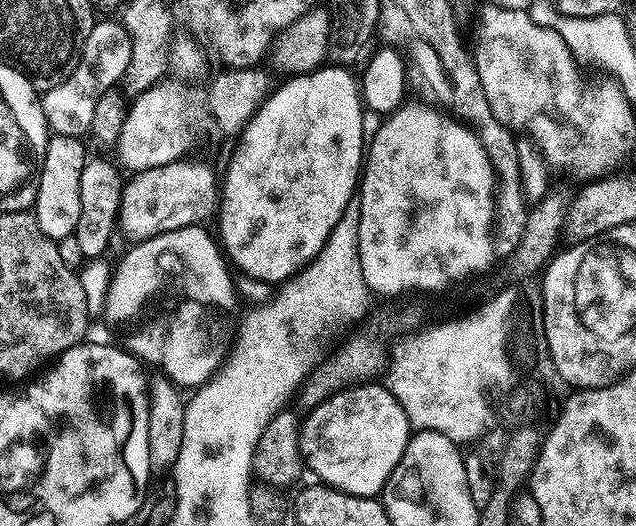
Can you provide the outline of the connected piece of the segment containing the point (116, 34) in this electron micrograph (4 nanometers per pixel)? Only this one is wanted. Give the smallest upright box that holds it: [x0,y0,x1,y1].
[42,21,130,138]

